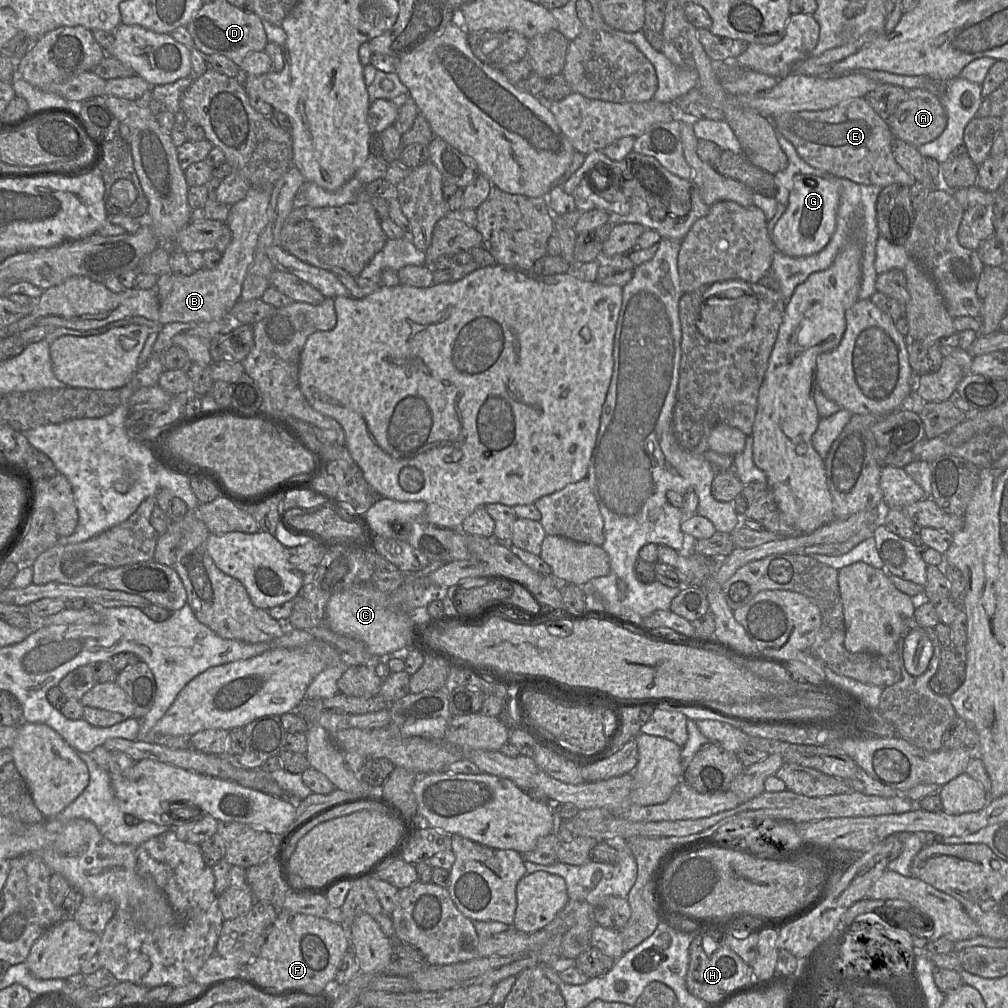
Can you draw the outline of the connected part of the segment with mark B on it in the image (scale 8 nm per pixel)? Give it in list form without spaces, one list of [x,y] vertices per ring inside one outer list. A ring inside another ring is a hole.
[[[251,186],[242,200],[230,206],[226,223],[231,230],[232,240],[214,269],[202,268],[189,276],[171,272],[158,277],[156,293],[161,326],[172,322],[211,322],[229,317],[230,310],[240,299],[258,239],[268,223],[271,194],[272,189]]]

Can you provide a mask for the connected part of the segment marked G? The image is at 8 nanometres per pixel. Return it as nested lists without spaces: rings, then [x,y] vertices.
[[[809,174],[794,175],[785,212],[771,233],[776,251],[790,257],[808,256],[821,251],[835,230],[838,205],[839,188],[836,179]]]

